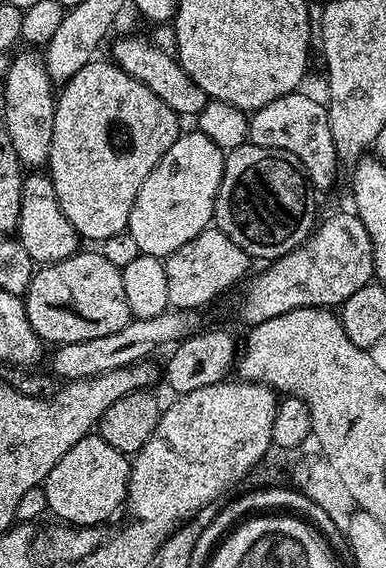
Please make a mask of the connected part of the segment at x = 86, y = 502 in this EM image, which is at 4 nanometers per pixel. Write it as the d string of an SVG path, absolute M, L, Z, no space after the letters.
M89 435L73 443L73 447L61 455L41 488L47 496L48 510L52 514L55 512L60 522L102 526L103 521L109 520L126 502L130 474L128 454L117 451L117 447L109 447L109 443L97 435Z

